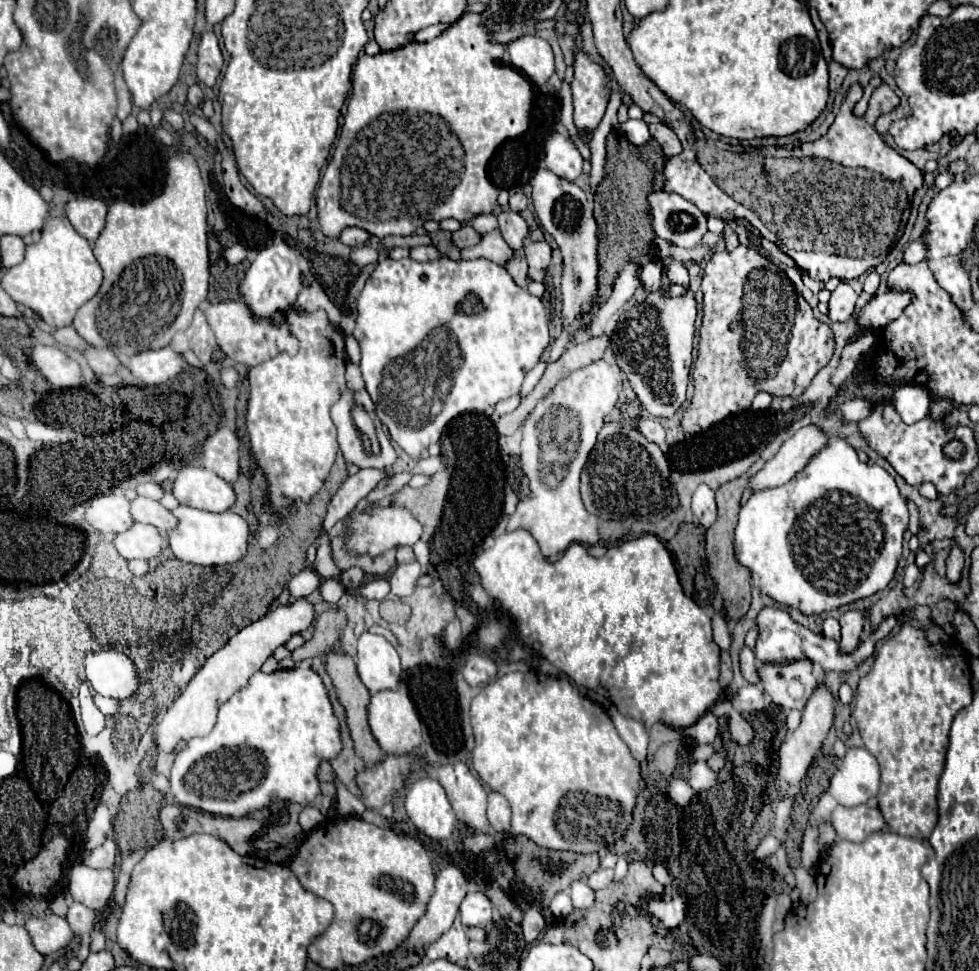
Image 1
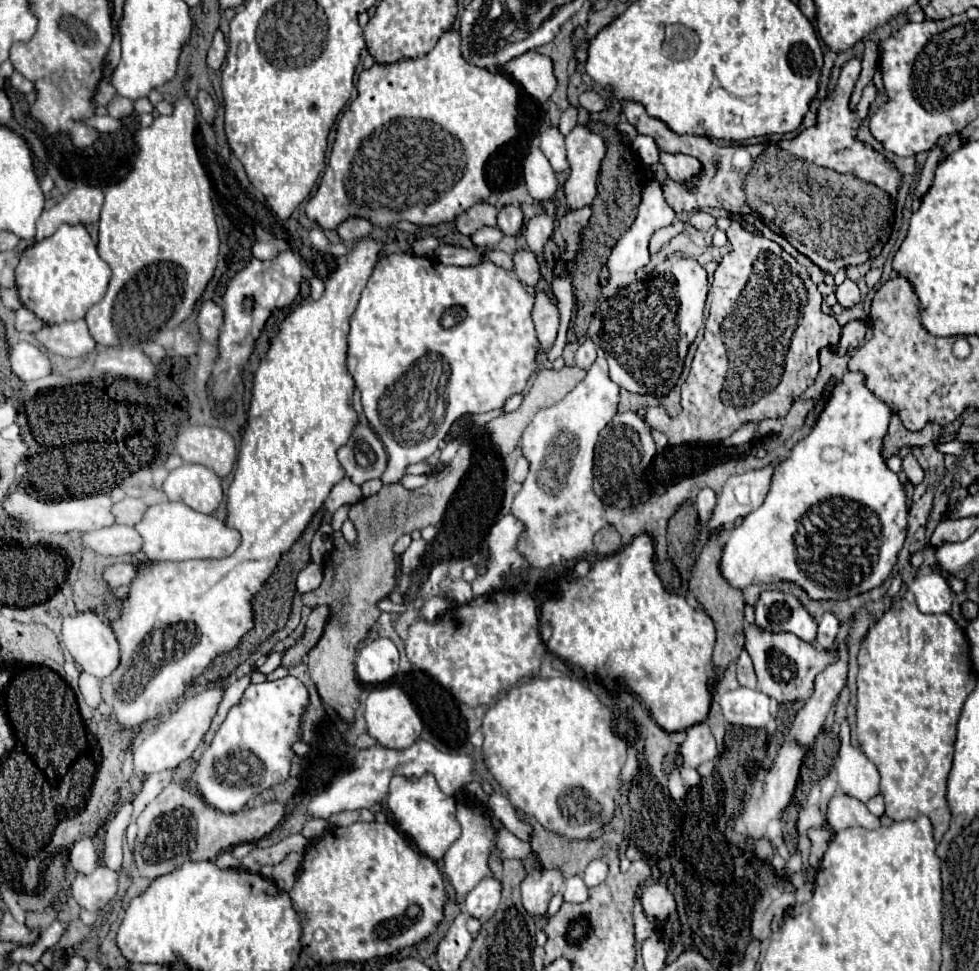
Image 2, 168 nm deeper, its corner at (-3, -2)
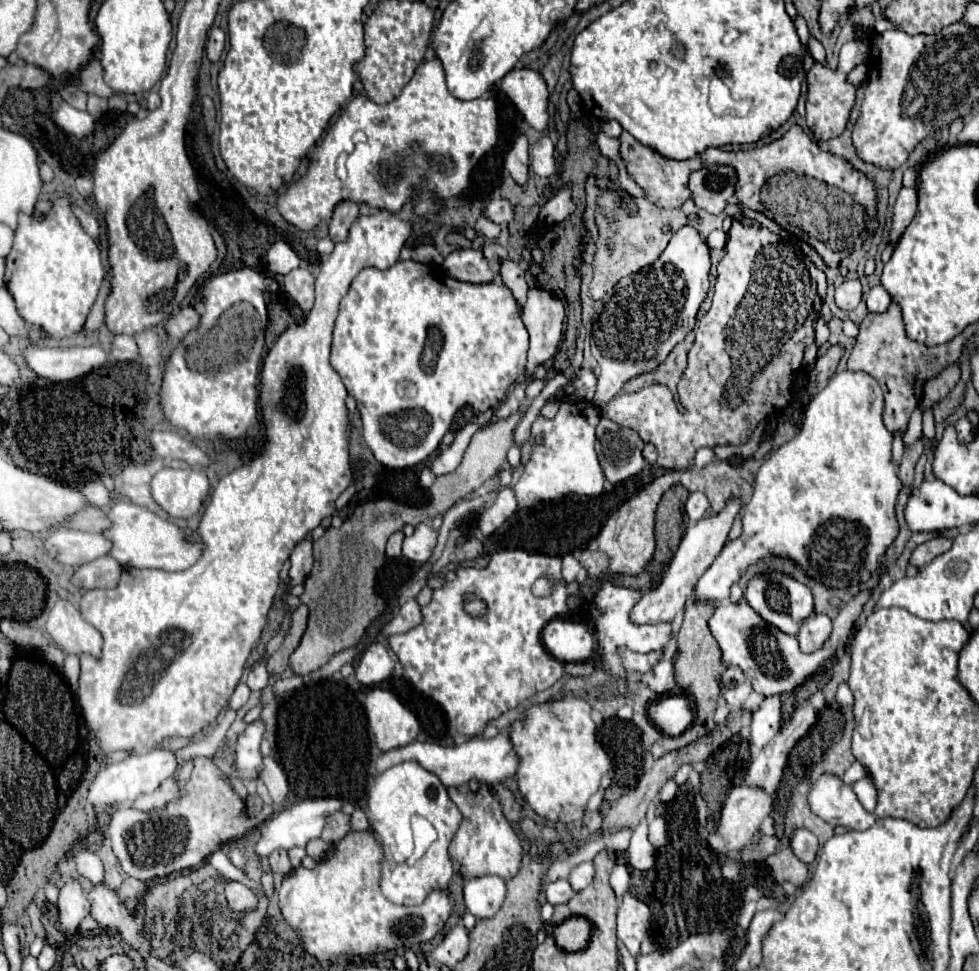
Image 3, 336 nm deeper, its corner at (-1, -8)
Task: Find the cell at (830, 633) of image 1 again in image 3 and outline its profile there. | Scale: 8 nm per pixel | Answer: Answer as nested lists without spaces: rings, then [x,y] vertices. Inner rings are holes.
[[[813,614],[809,620],[803,622],[803,626],[797,634],[797,640],[799,640],[799,646],[803,652],[815,652],[825,644],[829,634],[831,634],[829,616]]]

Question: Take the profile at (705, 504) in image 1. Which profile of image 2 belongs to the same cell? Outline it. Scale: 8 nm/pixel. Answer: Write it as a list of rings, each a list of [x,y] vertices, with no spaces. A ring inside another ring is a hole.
[[[703,488],[695,500],[695,508],[697,508],[697,514],[699,514],[699,522],[705,524],[709,518],[711,518],[711,512],[715,508],[715,492],[711,488]]]

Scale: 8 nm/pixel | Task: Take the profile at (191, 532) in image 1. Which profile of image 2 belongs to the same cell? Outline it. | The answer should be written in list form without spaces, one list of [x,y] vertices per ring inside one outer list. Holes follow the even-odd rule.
[[[161,502],[149,506],[143,514],[143,520],[135,524],[135,530],[143,538],[141,552],[151,562],[163,560],[205,560],[205,558],[223,558],[231,556],[239,546],[239,532],[227,528],[223,520],[217,520],[209,514],[195,512],[185,504]]]

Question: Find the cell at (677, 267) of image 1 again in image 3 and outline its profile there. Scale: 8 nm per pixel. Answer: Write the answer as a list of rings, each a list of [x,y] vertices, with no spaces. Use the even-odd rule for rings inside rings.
[[[685,226],[673,234],[669,246],[651,268],[643,268],[615,284],[615,294],[605,302],[593,322],[591,352],[601,366],[597,392],[593,396],[595,406],[605,408],[625,382],[663,364],[669,352],[693,330],[697,310],[709,290],[709,266],[705,240],[695,228]]]

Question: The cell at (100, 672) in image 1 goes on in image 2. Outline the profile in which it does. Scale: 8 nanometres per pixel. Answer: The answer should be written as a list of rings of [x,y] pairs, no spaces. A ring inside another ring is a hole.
[[[73,612],[63,618],[61,626],[63,644],[69,650],[69,654],[75,658],[75,662],[95,678],[109,676],[117,664],[119,664],[119,644],[115,640],[115,634],[107,624],[95,614],[95,612]]]

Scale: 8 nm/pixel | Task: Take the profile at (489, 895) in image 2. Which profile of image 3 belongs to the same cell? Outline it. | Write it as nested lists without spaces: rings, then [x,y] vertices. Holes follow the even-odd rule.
[[[493,874],[473,878],[465,882],[463,900],[475,918],[493,918],[505,900],[505,882]]]

